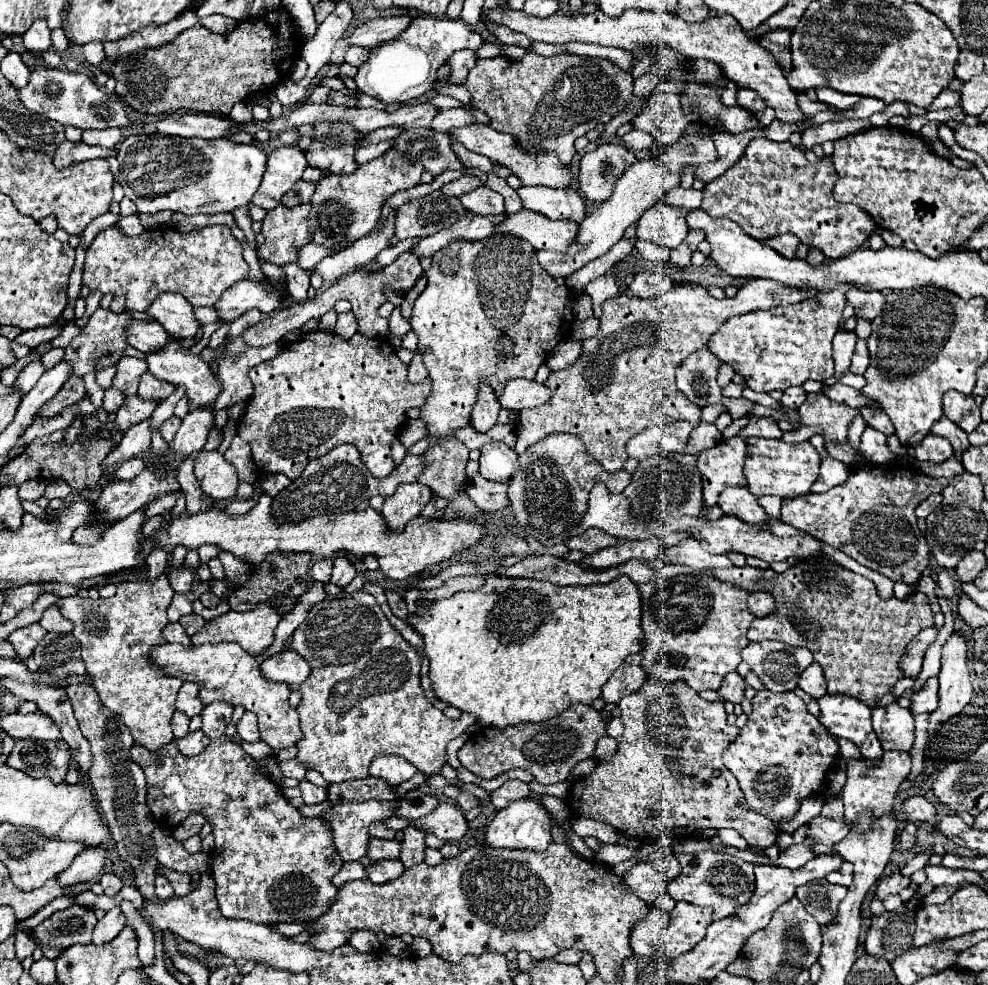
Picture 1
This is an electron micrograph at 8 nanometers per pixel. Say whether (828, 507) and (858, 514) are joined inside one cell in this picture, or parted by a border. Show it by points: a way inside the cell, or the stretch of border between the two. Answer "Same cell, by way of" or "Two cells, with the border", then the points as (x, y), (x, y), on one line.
Same cell, by way of (836, 510), (845, 504)

